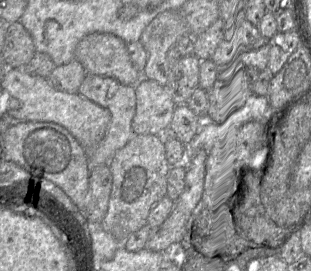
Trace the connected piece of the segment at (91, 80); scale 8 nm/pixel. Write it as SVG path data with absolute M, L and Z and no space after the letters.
M86 74L78 93L109 110L111 121L103 139L95 148L85 149L90 167L108 164L113 155L124 147L134 135L132 131L132 120L136 112L136 93L134 85L123 85L114 78Z

